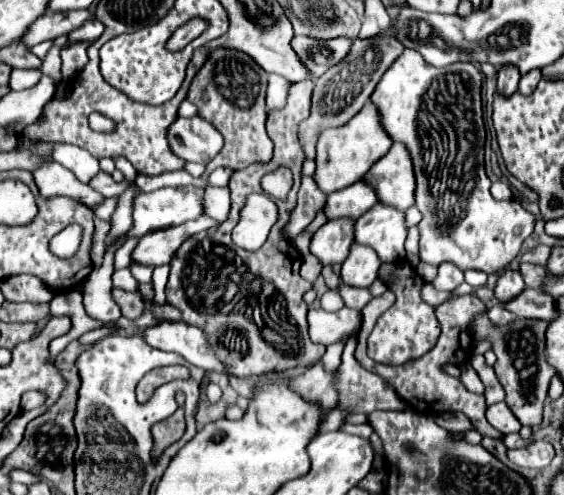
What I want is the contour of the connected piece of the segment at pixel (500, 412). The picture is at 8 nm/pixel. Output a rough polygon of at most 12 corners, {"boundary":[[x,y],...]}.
{"boundary":[[505,402],[487,408],[487,420],[503,434],[519,432],[521,422]]}

